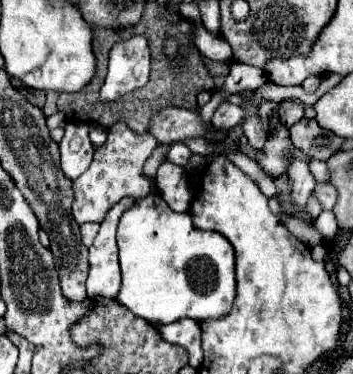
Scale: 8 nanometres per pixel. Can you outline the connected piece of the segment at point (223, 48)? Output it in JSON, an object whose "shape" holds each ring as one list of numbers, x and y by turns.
{"shape":[[196,24,196,32,194,32,192,40,194,40,194,44,202,56,206,56,210,60,218,60,218,62,232,62,230,44,210,33,204,26]]}

